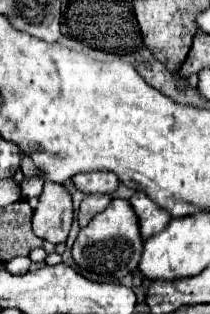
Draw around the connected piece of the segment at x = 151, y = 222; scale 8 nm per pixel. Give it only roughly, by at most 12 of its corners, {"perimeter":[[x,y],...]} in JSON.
{"perimeter":[[145,192],[131,196],[139,216],[141,236],[159,234],[171,214]]}

